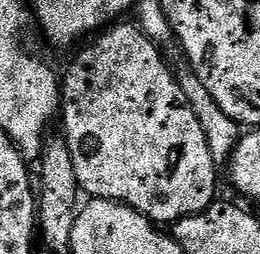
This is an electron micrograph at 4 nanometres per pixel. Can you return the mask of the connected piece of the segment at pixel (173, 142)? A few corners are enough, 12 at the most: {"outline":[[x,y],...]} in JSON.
{"outline":[[136,23],[63,72],[78,189],[169,226],[218,199],[201,120]]}

